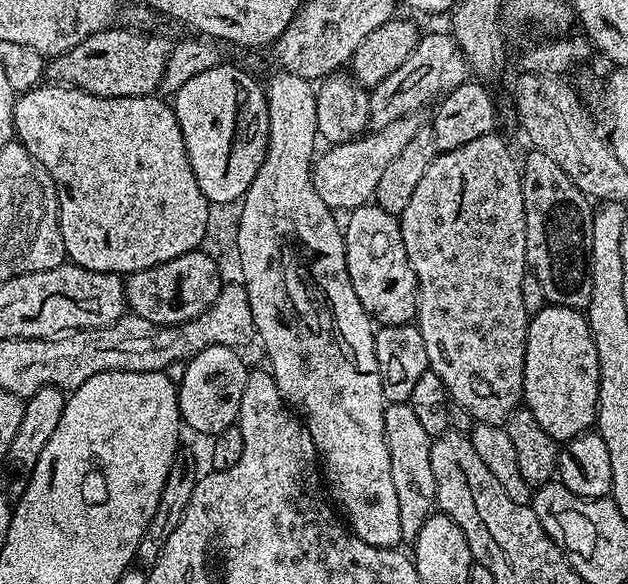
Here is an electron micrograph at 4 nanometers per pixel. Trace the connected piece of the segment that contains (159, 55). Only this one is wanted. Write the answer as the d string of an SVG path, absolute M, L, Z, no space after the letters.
M106 28L87 36L83 44L52 59L47 74L54 83L64 84L100 98L143 98L162 85L171 42L161 34L141 28Z

